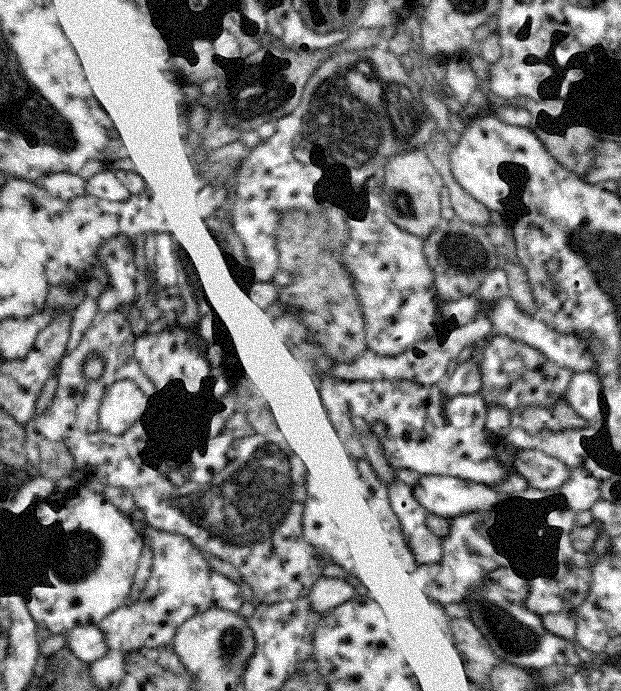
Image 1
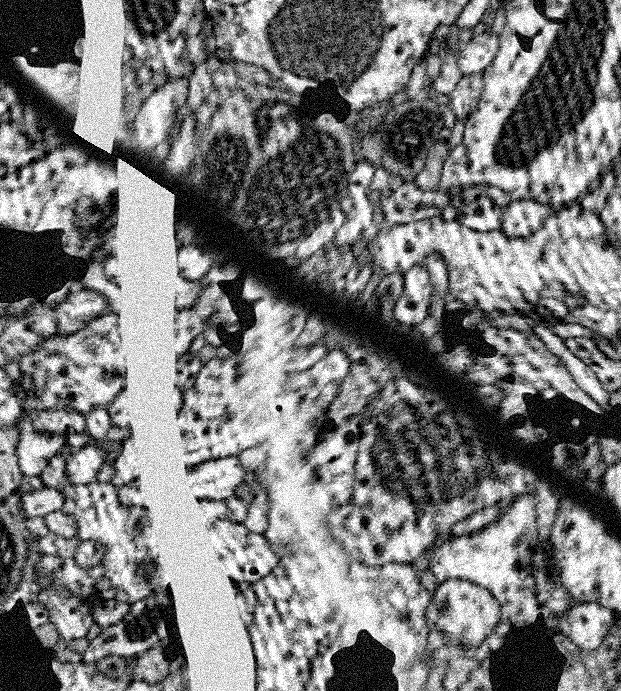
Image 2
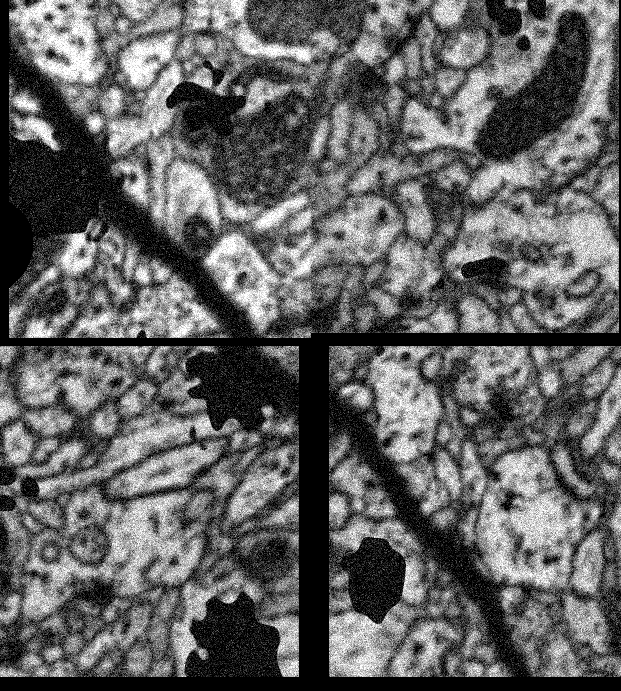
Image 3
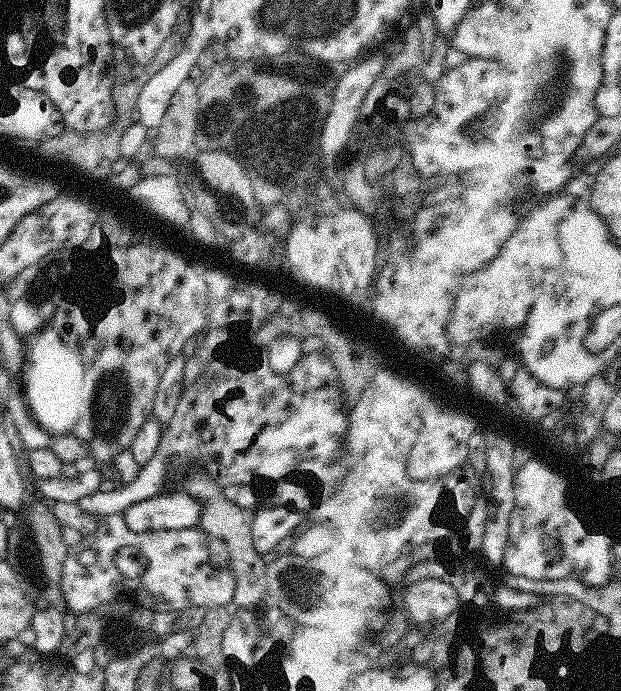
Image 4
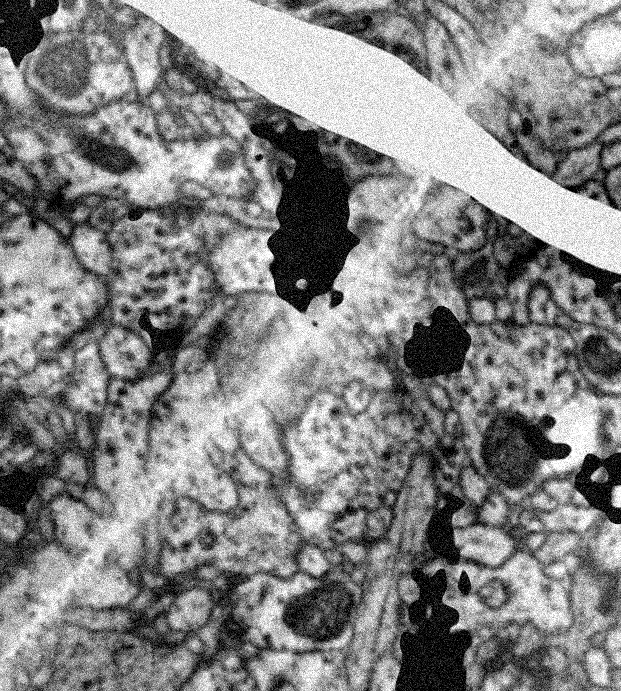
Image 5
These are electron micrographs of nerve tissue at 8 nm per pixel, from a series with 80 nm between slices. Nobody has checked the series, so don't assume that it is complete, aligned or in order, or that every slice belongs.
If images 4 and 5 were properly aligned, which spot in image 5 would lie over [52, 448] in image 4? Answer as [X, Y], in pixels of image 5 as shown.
[569, 485]

